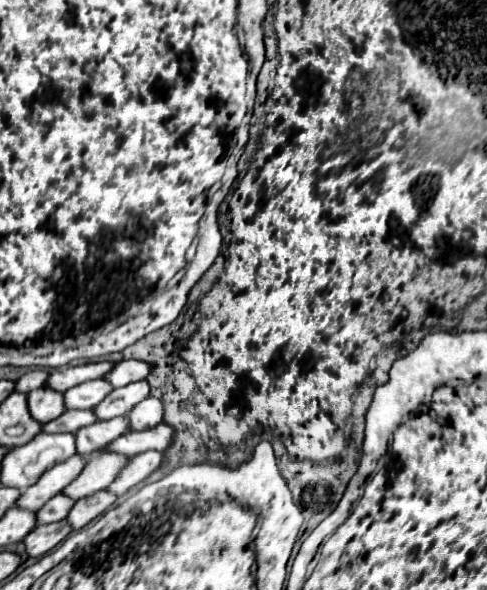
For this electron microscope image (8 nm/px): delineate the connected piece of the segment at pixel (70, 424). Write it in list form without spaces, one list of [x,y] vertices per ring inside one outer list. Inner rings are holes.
[[[67,410],[53,422],[47,422],[43,426],[45,432],[71,432],[75,434],[83,426],[91,426],[97,422],[97,416],[93,410]]]

